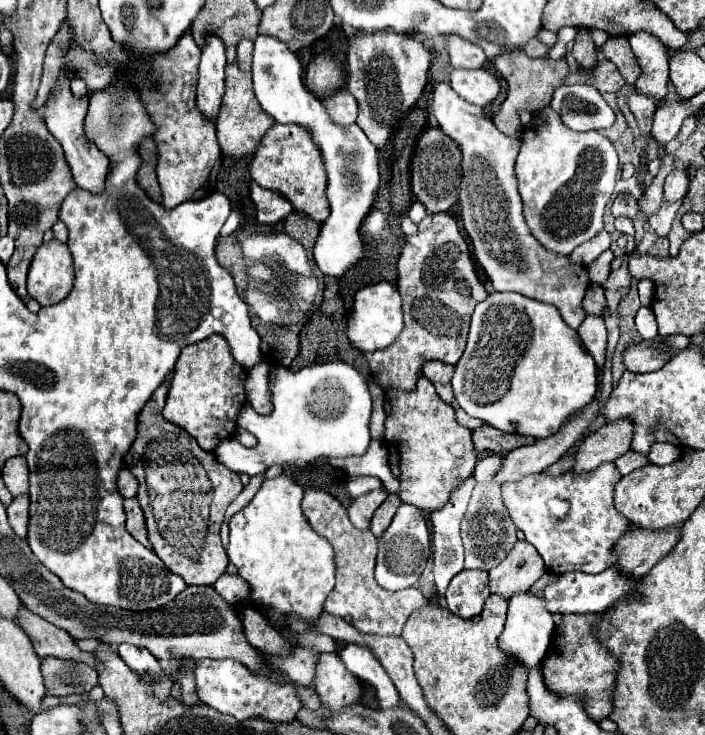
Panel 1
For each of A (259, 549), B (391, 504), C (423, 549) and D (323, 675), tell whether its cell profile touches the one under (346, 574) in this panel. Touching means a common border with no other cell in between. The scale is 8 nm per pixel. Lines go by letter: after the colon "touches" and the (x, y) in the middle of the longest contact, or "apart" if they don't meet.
A: touches (324, 540)
B: touches (373, 534)
C: touches (375, 578)
D: apart

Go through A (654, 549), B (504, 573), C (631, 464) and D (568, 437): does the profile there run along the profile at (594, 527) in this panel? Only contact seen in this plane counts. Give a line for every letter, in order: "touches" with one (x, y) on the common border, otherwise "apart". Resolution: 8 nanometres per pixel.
A: touches (617, 542)
B: touches (538, 552)
C: touches (617, 468)
D: touches (522, 477)

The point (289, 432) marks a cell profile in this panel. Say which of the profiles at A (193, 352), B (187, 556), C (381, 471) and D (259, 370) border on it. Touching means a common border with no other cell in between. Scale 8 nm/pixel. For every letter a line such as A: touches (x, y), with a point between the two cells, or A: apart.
A: touches (239, 413)
B: touches (224, 465)
C: touches (352, 456)
D: touches (270, 395)

